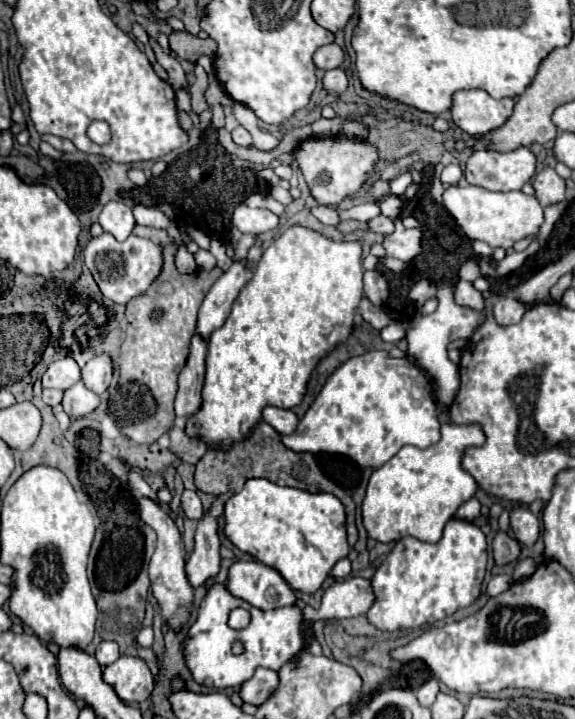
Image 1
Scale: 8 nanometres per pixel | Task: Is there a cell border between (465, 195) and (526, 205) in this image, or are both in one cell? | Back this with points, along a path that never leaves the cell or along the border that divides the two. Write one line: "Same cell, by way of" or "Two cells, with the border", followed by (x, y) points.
Same cell, by way of (496, 204)

